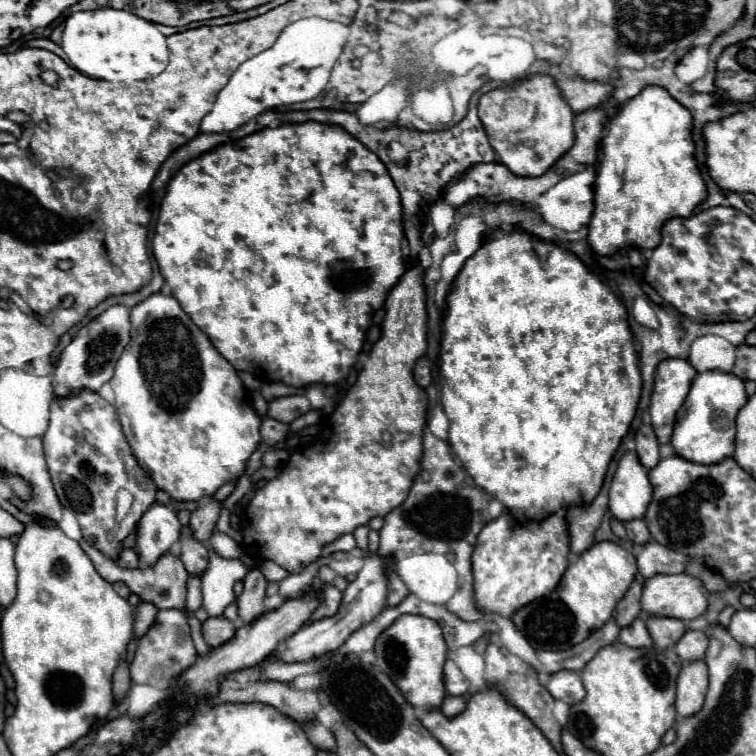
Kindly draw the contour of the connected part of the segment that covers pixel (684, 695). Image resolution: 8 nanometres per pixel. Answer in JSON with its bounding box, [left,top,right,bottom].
[676,662,708,718]

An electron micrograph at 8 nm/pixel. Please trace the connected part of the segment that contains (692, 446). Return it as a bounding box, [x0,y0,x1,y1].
[670,372,748,464]

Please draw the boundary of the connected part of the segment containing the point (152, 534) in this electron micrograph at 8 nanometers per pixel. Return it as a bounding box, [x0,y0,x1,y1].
[136,504,182,566]

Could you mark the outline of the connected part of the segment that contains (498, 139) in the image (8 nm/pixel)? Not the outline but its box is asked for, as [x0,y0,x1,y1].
[478,76,574,178]

